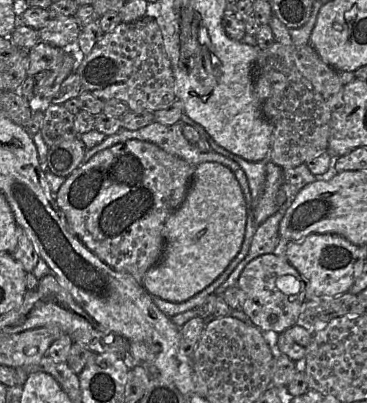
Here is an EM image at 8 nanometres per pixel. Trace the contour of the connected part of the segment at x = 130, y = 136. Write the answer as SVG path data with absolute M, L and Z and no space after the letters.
M153 122L146 127L143 127L141 129L134 130L134 131L125 130L122 128L118 133L111 135L111 136L106 136L106 138L104 139L103 142L94 146L93 148L87 150L84 155L82 164L89 161L93 156L95 156L100 151L105 150L105 149L107 149L113 145L119 144L119 143L123 143L123 142L126 142L129 140L140 140L140 141L150 142L150 143L155 144L156 146L158 146L159 148L164 150L165 152L167 152L173 156L176 156L178 158L181 158L194 166L197 166L204 162L217 162L219 164L222 164L222 165L228 167L234 173L237 181L240 184L240 187L242 189L242 192L243 192L243 195L244 195L244 198L245 198L245 201L246 201L246 204L248 207L248 212L249 212L249 208L252 208L251 192L250 192L247 177L246 177L244 171L241 169L241 167L237 164L237 162L235 162L235 161L231 160L230 158L227 158L223 155L220 155L214 151L203 152L203 151L199 150L197 148L196 144L191 144L184 137L183 133L182 133L182 126L183 126L182 122L178 122L173 125L164 125L164 124L160 124L157 122Z

